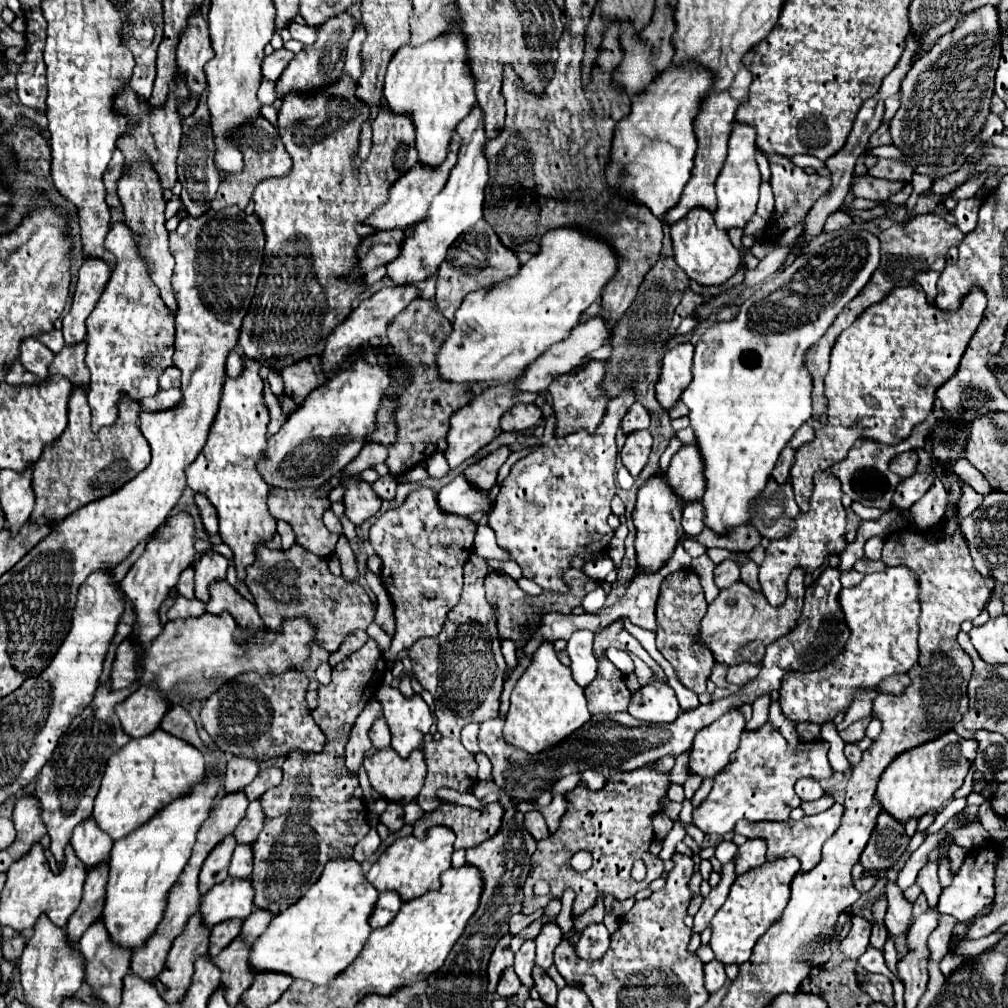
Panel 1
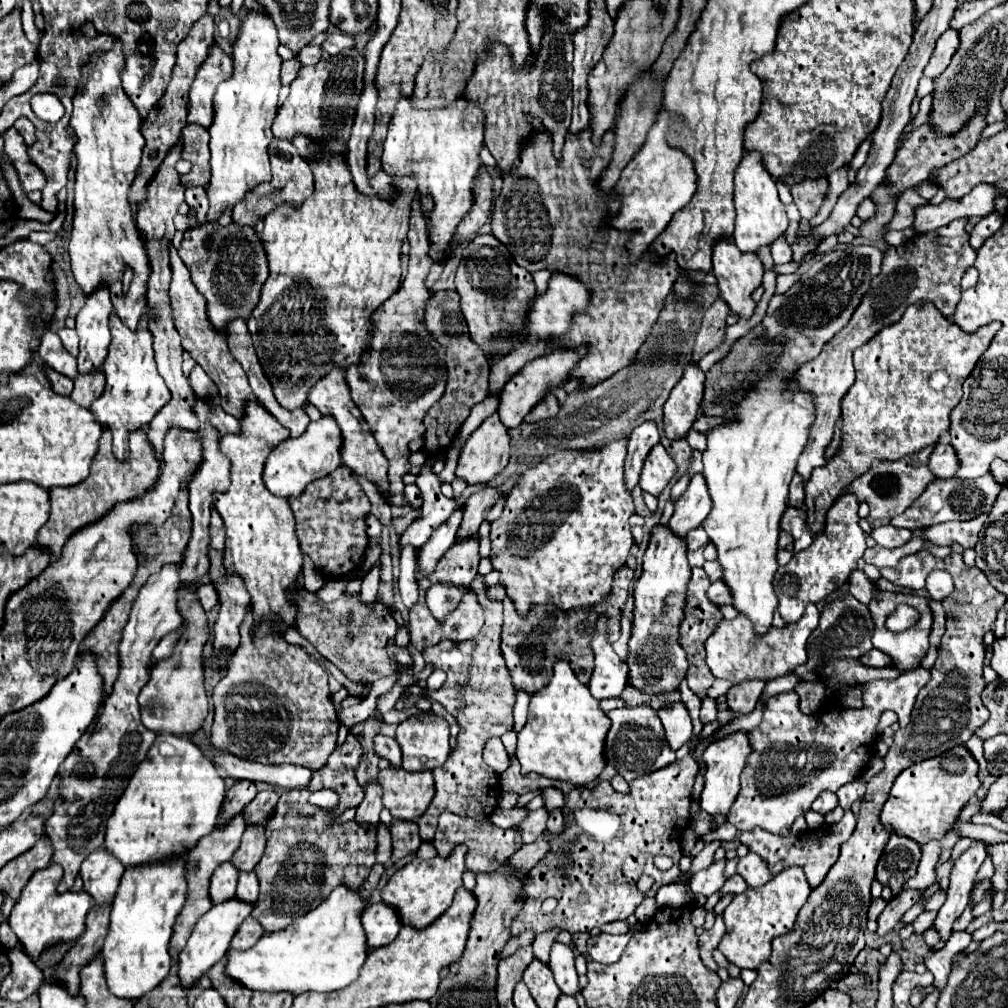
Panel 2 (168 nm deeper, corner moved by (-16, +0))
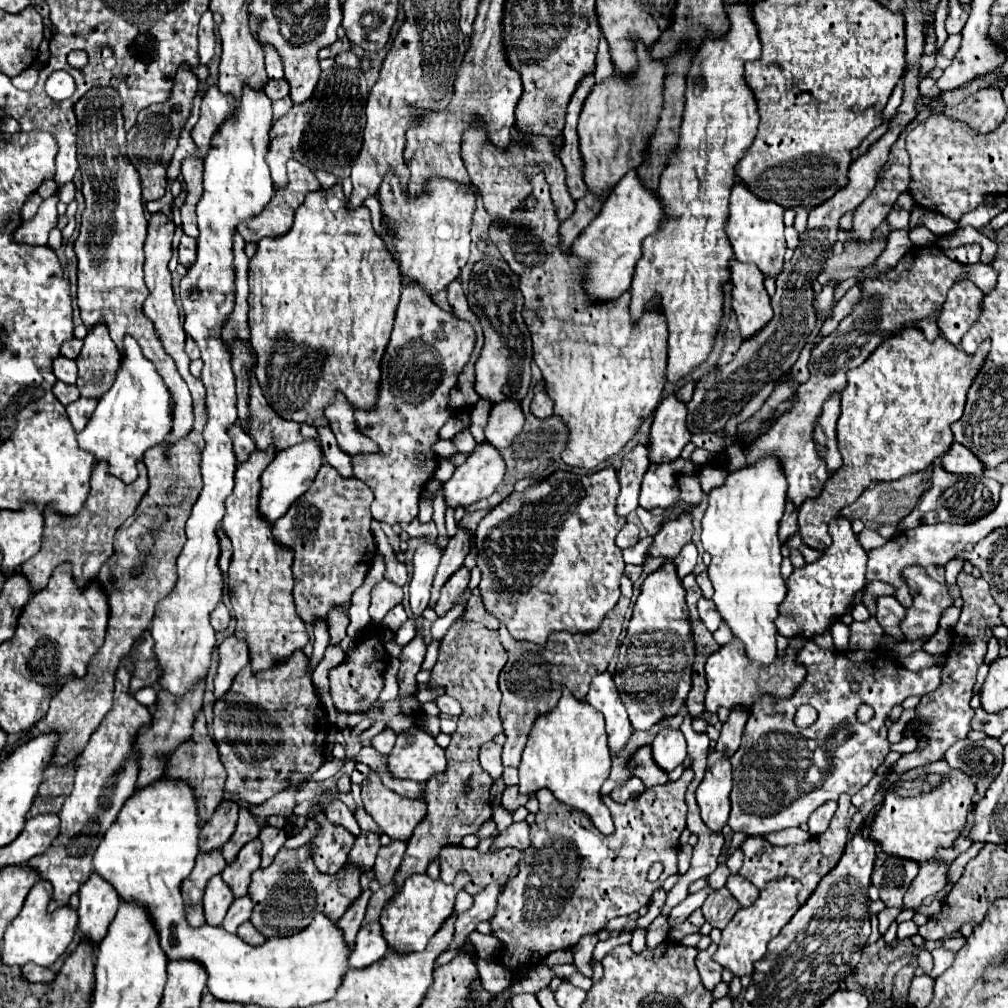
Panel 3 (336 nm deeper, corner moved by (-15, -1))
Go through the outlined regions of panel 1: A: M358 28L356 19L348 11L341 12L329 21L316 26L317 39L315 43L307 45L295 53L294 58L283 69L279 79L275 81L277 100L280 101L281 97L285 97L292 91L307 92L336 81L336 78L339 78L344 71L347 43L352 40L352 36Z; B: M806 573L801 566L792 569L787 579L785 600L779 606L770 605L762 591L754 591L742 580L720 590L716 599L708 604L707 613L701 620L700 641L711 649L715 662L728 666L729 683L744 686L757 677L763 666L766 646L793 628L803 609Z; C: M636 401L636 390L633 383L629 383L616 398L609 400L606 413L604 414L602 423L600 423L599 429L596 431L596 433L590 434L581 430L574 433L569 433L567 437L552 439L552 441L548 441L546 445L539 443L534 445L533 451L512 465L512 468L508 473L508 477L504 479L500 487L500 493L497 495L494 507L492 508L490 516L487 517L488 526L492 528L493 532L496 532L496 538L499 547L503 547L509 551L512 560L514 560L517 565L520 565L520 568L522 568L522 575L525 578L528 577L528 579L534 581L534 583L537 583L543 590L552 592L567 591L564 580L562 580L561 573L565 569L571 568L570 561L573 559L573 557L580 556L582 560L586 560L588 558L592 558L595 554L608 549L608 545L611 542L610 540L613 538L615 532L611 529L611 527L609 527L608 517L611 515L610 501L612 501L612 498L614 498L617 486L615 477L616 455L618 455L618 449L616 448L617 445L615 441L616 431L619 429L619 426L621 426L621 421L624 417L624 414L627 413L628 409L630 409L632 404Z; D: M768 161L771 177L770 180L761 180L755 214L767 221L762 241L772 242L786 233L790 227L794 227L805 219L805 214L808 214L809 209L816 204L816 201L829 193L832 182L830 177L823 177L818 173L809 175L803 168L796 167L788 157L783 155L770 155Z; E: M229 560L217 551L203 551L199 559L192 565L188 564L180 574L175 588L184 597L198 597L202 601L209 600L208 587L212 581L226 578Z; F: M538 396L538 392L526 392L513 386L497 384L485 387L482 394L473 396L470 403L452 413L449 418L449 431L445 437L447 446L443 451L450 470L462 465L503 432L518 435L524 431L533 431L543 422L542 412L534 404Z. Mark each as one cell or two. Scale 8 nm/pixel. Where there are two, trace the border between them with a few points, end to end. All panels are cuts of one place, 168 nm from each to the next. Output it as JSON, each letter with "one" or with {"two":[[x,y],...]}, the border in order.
{"A":"one","B":{"two":[[762,660],[739,662],[728,666]]},"C":"one","D":{"two":[[769,180],[774,205],[767,222]]},"E":{"two":[[193,565],[193,580],[195,595]]},"F":{"two":[[533,402],[514,404],[500,418],[499,423],[502,432]]}}

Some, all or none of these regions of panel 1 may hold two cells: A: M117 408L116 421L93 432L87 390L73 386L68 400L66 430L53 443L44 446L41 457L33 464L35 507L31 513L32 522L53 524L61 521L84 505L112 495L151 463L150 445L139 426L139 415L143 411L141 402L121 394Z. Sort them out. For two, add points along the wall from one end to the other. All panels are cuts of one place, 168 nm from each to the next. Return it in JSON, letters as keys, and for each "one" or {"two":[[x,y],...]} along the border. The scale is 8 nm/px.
{"A":"one"}

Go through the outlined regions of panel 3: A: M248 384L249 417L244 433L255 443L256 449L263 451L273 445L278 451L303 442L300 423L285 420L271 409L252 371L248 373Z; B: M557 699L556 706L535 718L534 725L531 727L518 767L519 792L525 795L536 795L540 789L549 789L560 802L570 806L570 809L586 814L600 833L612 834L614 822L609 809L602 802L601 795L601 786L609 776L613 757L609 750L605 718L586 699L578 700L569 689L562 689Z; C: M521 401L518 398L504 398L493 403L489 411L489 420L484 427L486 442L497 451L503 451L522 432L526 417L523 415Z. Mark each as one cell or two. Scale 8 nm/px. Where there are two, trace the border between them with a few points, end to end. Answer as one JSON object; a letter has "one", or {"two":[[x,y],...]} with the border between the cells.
{"A":"one","B":"one","C":"one"}

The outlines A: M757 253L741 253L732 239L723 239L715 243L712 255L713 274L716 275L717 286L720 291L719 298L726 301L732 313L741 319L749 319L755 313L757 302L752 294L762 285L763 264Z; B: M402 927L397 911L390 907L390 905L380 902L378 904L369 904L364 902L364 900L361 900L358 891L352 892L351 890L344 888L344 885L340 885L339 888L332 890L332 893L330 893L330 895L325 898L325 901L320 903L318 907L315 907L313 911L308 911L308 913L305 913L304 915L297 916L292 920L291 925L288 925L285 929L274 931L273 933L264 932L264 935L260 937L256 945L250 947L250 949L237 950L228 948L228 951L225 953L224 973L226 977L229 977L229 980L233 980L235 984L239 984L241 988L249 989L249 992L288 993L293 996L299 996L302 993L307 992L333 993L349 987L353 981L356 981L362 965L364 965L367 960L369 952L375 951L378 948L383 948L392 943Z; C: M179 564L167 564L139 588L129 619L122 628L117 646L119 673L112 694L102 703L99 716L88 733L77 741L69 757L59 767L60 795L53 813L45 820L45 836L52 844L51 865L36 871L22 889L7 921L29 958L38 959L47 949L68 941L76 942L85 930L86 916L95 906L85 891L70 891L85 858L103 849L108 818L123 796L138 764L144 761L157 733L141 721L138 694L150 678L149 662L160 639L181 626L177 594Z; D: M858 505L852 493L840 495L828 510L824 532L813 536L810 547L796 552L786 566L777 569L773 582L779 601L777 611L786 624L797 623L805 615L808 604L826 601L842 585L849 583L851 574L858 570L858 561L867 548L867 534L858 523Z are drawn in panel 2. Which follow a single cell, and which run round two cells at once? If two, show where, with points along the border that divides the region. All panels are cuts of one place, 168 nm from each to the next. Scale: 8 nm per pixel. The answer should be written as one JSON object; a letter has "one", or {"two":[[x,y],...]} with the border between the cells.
{"A":"one","B":{"two":[[368,903],[361,912],[360,917],[365,948],[368,952]]},"C":{"two":[[51,863],[53,862],[62,870],[62,876],[55,889],[59,893],[69,891]]},"D":"one"}

